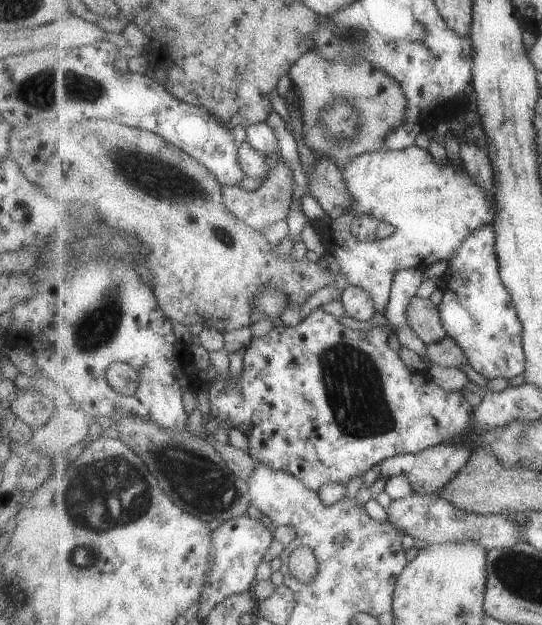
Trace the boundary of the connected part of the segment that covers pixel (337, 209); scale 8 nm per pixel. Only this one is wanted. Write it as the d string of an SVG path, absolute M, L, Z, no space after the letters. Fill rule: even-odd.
M326 156L319 158L316 166L309 180L311 193L330 217L344 217L354 209L354 199L344 172Z

